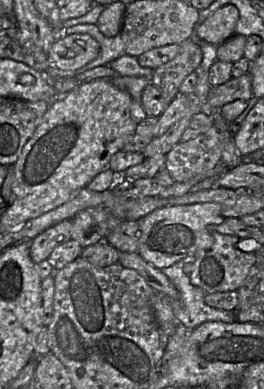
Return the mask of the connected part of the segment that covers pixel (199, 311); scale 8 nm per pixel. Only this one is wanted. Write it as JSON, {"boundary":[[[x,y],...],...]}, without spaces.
{"boundary":[[[188,256],[167,268],[161,269],[180,292],[180,300],[171,302],[175,319],[189,330],[193,330],[208,321],[236,322],[234,311],[220,310],[207,305],[204,300],[205,292],[194,286],[190,282],[189,276],[184,273],[184,264],[193,263],[195,260],[195,256]]]}

